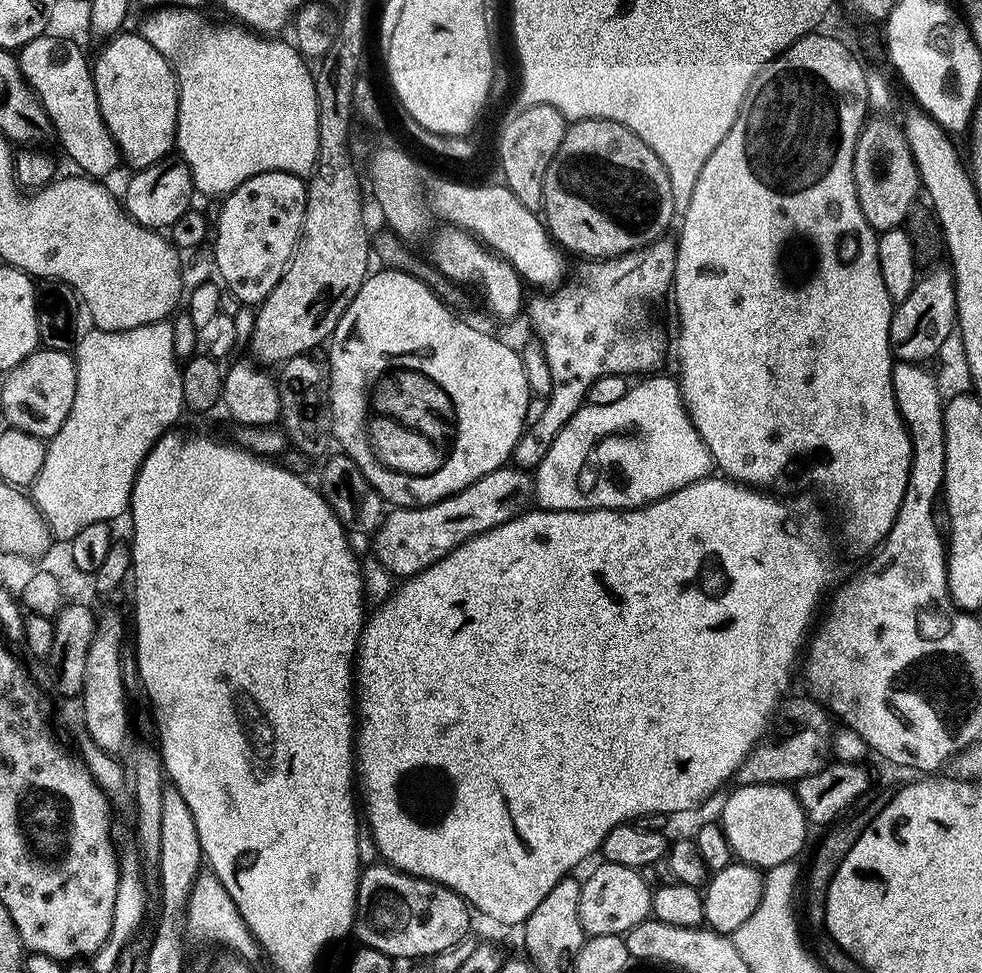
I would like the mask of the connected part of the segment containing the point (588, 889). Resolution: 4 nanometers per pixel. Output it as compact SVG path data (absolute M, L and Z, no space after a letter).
M601 861L581 881L578 914L579 927L586 932L627 932L651 915L651 887L637 869Z

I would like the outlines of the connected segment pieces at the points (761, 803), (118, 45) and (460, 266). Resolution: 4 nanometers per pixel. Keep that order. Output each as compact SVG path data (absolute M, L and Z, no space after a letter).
M746 784L733 787L733 789L718 817L718 823L723 829L731 855L739 863L751 864L753 868L761 870L795 861L796 855L803 850L804 839L810 831L810 825L804 818L802 806L796 801L795 791L788 784Z
M128 31L111 37L90 65L102 118L123 163L137 170L163 161L173 151L180 89L169 57L154 50L144 36Z
M451 226L438 233L430 246L429 261L434 264L442 274L456 283L469 284L478 282L485 292L484 302L487 310L500 320L512 319L524 306L522 290L524 283L520 276L505 259L492 253L475 236L460 228Z

